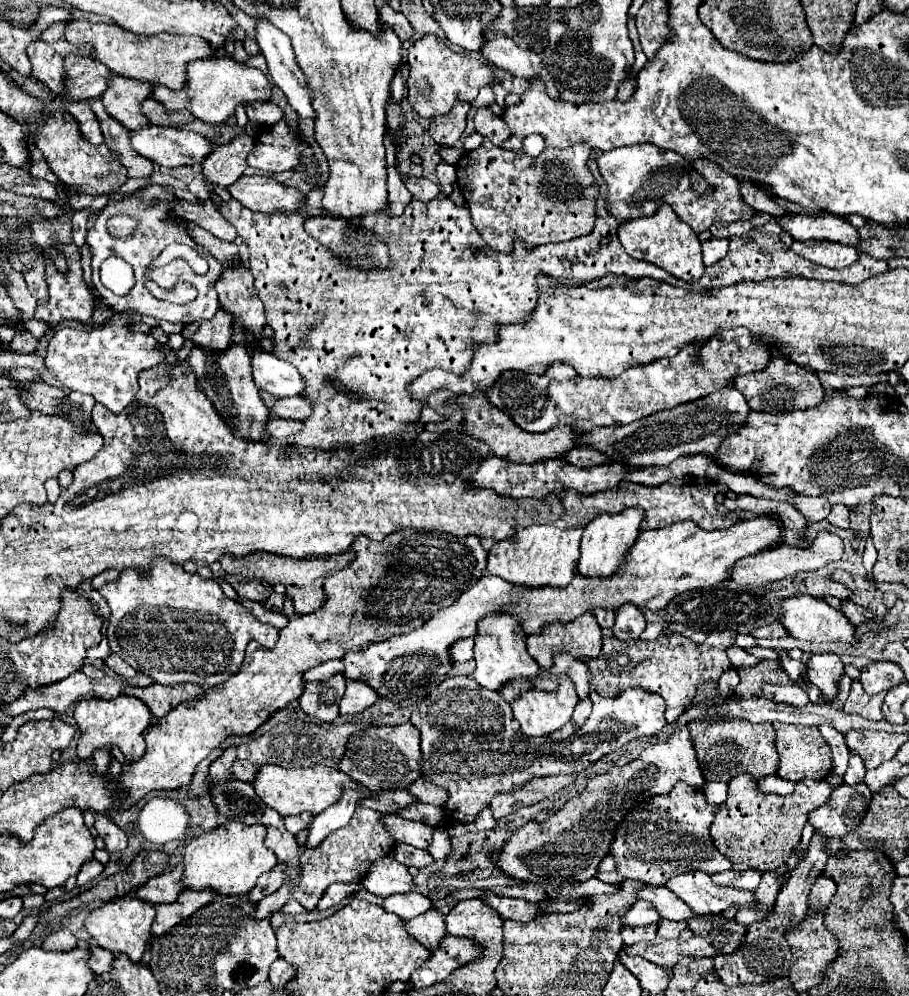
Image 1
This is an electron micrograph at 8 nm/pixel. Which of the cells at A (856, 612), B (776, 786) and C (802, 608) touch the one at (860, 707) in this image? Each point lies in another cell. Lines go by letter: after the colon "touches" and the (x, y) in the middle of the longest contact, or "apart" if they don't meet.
A: apart
B: apart
C: apart

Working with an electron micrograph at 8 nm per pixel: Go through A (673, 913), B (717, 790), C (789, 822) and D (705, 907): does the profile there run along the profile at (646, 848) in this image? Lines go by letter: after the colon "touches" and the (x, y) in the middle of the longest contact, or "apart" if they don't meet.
A: touches (653, 884)
B: touches (708, 799)
C: touches (714, 843)
D: touches (687, 872)

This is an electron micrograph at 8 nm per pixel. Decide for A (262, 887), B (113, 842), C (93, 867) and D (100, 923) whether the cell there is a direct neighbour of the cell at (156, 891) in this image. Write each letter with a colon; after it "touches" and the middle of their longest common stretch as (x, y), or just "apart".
A: apart
B: apart
C: apart
D: touches (142, 899)

